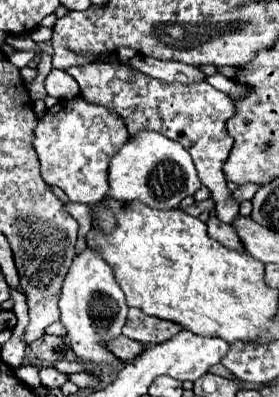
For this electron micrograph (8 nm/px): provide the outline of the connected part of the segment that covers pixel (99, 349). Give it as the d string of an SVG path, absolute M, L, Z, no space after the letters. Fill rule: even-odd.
M86 247L78 257L74 257L62 285L60 311L62 311L60 323L66 327L68 331L66 337L70 341L70 347L80 361L88 361L92 365L112 365L112 367L122 365L118 357L106 351L104 341L110 341L120 335L128 307L124 301L124 293L114 279L112 267L108 267L108 263L102 257L98 257L96 249Z

